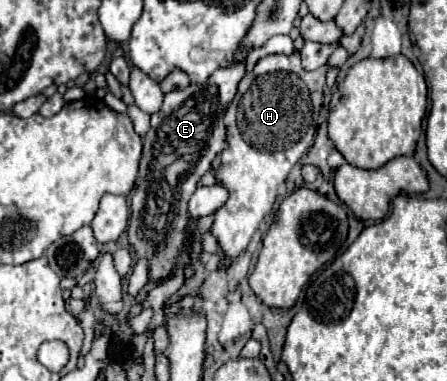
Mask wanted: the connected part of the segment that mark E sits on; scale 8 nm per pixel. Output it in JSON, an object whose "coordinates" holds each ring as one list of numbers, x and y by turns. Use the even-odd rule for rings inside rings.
{"coordinates":[[232,62,216,70,202,86,188,86,186,90,166,94,160,112,152,114,150,130,144,136,138,186,130,206,128,242,140,258,150,260,150,278,154,282,166,280,178,264,180,250,186,242,186,202,202,174,210,170,214,156,226,148,224,114,244,74,244,62]]}

